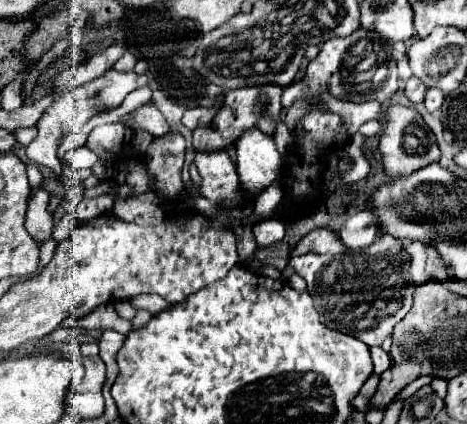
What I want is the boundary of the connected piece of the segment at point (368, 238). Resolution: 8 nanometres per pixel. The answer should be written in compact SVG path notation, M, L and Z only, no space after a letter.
M370 210L356 212L336 232L338 232L340 242L350 250L366 248L378 236L378 228L374 226L374 214Z

